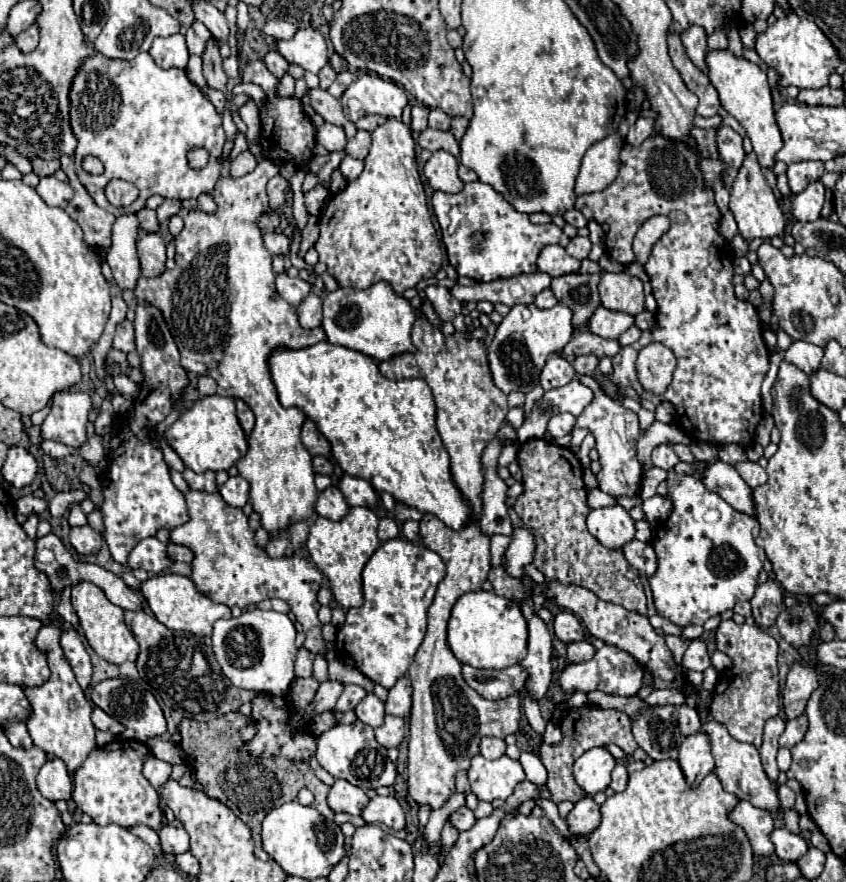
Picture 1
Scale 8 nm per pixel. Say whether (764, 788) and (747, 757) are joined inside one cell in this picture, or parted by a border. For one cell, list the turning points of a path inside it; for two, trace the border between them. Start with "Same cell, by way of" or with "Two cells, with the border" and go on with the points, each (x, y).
Same cell, by way of (755, 772)

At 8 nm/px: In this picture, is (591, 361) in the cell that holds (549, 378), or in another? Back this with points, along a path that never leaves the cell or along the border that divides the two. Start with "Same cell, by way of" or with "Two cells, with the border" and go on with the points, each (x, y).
Two cells, with the border (571, 359), (577, 377)

